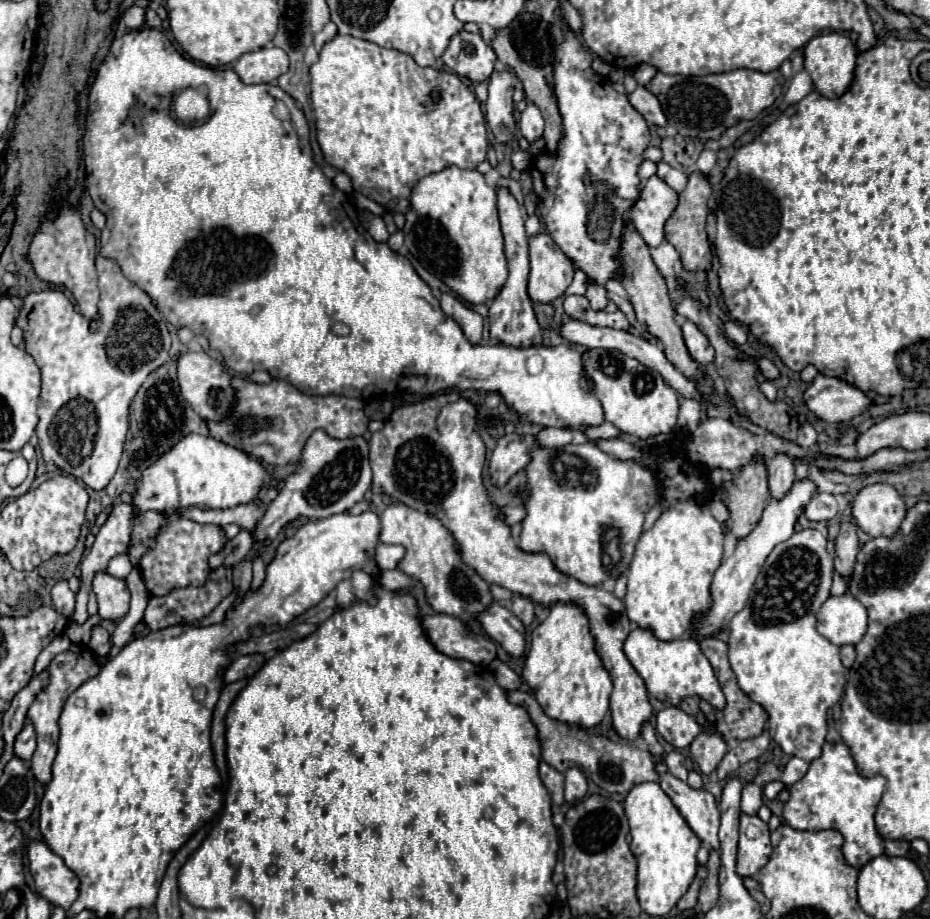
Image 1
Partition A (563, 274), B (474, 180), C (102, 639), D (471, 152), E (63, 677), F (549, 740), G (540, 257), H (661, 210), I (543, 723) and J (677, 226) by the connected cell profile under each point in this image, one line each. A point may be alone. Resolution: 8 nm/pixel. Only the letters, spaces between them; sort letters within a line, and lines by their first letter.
A G
B
C
D
E
F I
H
J

